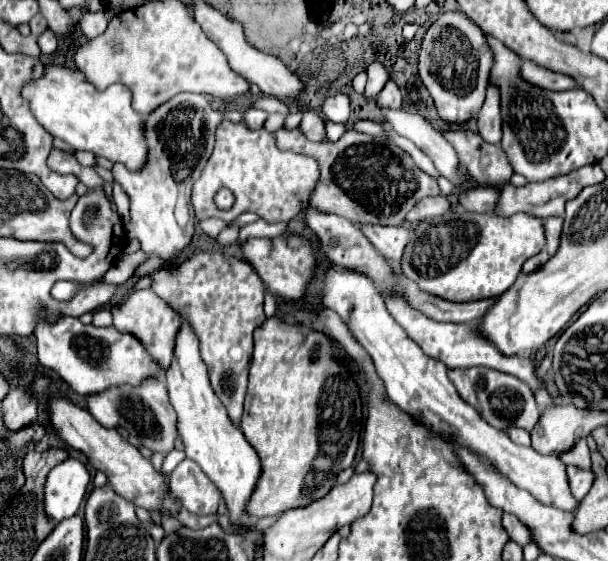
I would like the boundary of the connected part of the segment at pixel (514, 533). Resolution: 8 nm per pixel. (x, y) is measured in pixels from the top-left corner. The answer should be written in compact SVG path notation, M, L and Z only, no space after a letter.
M502 515L502 527L506 529L506 533L510 535L510 539L512 541L516 541L518 545L526 545L526 543L530 543L530 533L528 533L528 529L516 519L516 517L512 517L512 515Z

